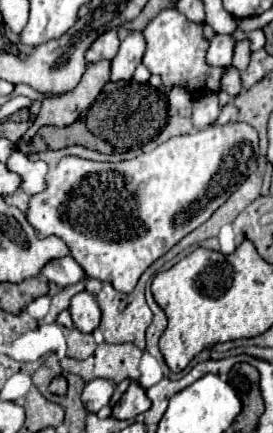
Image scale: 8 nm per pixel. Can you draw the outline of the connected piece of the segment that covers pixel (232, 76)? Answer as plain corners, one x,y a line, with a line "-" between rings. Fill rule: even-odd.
228,66
224,76
222,76
222,90
230,94
230,98
236,98
242,90
242,84
240,84
240,74
234,66

